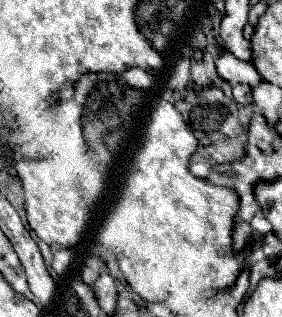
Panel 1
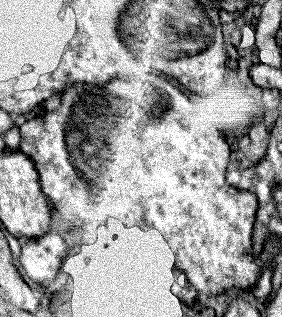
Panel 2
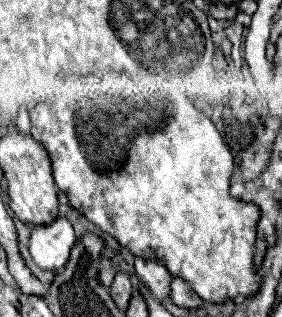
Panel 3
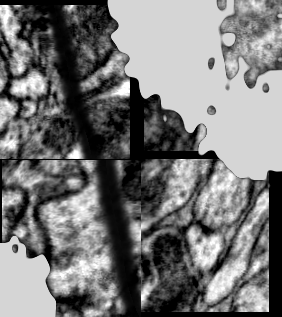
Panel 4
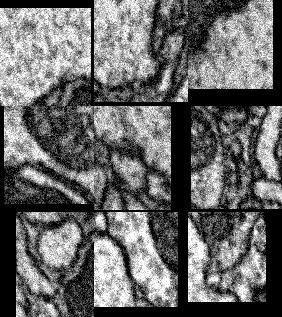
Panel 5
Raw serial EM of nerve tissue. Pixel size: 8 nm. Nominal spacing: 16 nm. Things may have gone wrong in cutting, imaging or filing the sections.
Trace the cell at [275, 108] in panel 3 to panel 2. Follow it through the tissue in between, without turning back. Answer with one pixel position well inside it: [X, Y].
[272, 97]

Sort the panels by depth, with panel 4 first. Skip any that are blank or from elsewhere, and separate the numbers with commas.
4, 1, 2, 5, 3

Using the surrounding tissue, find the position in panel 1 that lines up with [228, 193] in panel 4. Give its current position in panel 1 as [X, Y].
[52, 212]

